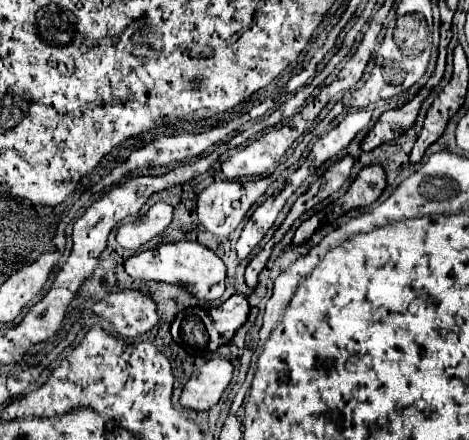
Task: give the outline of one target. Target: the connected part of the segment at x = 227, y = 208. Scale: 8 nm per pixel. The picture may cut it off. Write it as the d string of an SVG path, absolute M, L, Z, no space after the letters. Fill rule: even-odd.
M262 178L260 180L235 180L235 182L215 182L211 186L207 186L199 196L197 196L197 218L199 222L215 236L229 236L239 222L245 218L247 210L261 198L261 194L266 192L268 186L272 183L269 178Z

